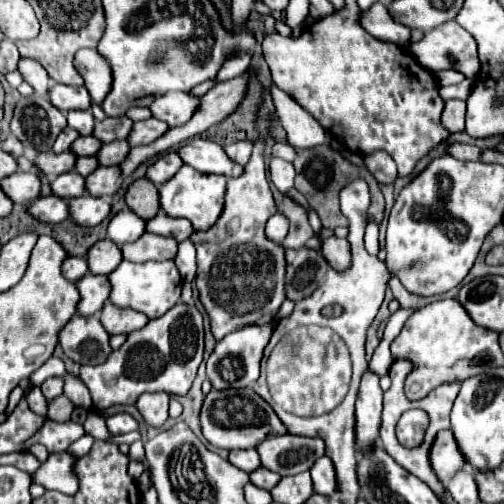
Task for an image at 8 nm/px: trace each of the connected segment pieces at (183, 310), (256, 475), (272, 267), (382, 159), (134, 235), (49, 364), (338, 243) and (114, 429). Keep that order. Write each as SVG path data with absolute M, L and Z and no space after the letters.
M176 303L158 319L150 319L146 327L128 333L126 343L110 353L102 365L82 365L80 379L90 389L94 407L110 407L116 403L134 403L142 393L166 391L168 395L186 395L204 353L202 313L194 305Z
M260 467L260 471L252 471L250 473L250 483L260 487L260 489L268 489L270 491L278 481L280 481L280 475L272 473L272 471L264 469L264 467Z
M256 141L244 175L228 179L224 211L218 223L214 223L210 231L194 231L194 235L190 235L196 247L196 287L200 303L210 317L210 329L218 341L240 327L274 321L286 299L284 247L270 241L264 233L266 221L276 213L276 203L266 177L262 147L262 141Z
M374 151L374 153L364 155L364 165L380 183L394 183L396 175L398 175L396 163L384 151Z
M122 209L120 213L116 213L110 223L108 223L108 237L118 243L132 243L134 239L138 239L144 233L144 223L136 213L132 213L130 209Z
M50 357L38 371L34 371L34 375L30 375L30 383L32 387L38 387L38 383L42 383L48 377L64 377L64 375L66 375L66 369L62 359Z
M328 237L322 241L322 255L326 257L326 261L330 263L330 267L334 267L336 271L344 271L350 265L350 245L346 239L340 237Z
M116 413L116 415L106 419L106 427L108 427L108 431L112 435L122 435L122 433L136 431L138 429L138 421L128 413Z

